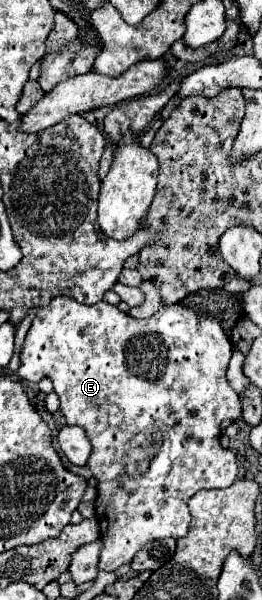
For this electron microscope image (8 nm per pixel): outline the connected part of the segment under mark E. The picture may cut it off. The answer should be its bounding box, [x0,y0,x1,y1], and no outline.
[19,296,241,570]

